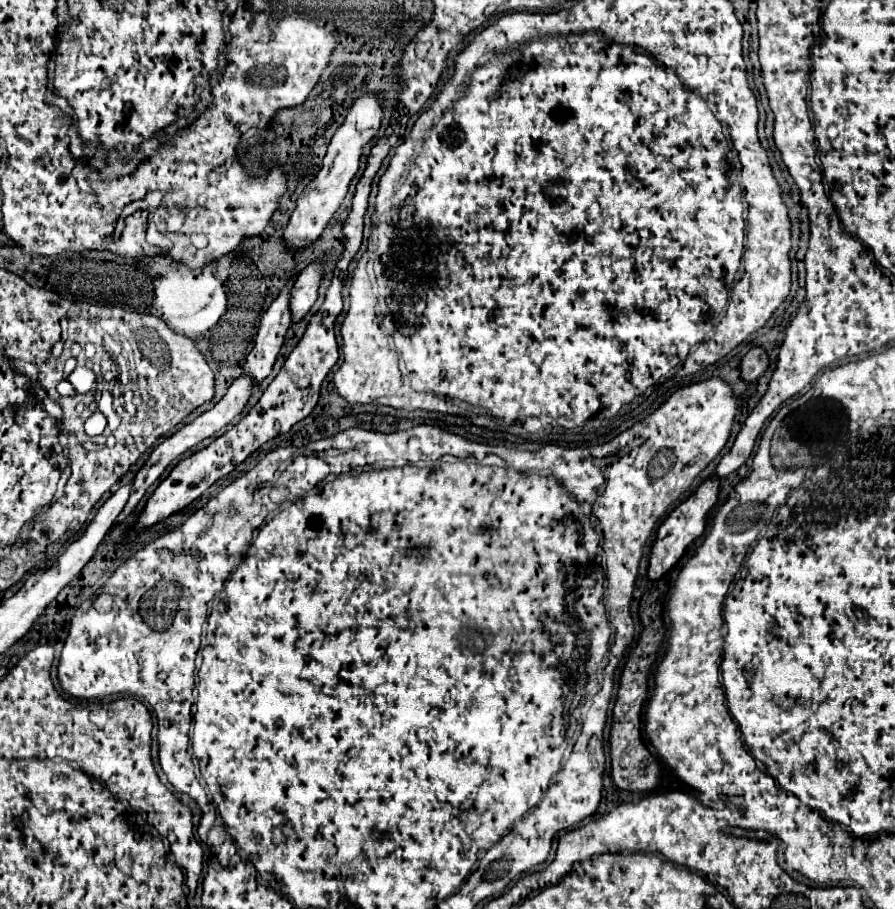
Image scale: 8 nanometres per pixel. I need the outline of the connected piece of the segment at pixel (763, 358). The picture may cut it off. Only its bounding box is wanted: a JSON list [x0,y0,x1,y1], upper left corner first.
[740,347,768,381]

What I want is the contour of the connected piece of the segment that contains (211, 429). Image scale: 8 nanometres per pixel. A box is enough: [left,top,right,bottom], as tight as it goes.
[116,375,254,523]

